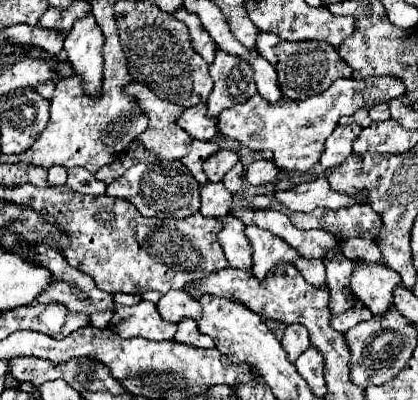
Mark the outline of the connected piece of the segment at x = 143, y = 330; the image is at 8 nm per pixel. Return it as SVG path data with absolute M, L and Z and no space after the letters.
M138 302L136 306L118 306L112 322L112 330L120 338L148 338L148 340L174 340L176 324L168 324L152 302Z

